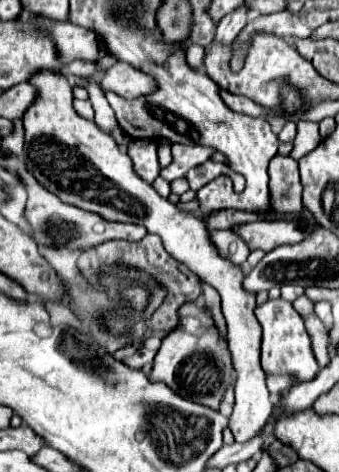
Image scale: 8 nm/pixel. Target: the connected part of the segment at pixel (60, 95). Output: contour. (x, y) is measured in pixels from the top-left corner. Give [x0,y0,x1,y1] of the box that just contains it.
[23,70,273,442]

